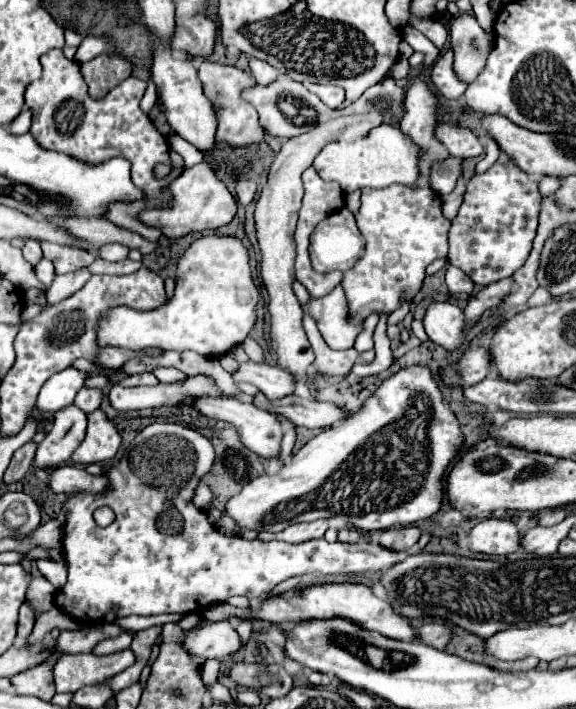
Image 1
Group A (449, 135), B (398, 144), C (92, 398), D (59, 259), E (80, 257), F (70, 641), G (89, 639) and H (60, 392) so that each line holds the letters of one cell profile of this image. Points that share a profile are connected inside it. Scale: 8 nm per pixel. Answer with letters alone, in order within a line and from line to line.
A
B
C
D E
F G
H

